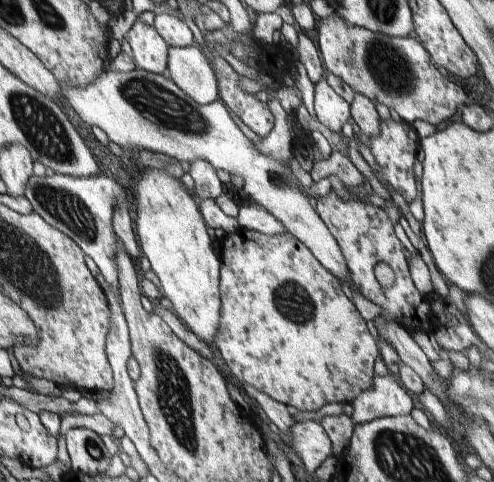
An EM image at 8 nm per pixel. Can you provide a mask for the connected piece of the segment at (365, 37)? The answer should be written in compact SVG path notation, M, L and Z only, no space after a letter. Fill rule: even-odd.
M338 13L318 23L318 48L326 71L342 78L355 93L396 110L412 125L414 120L440 124L452 118L466 102L466 92L456 82L443 76L424 45L414 35L391 37L358 25L349 25Z

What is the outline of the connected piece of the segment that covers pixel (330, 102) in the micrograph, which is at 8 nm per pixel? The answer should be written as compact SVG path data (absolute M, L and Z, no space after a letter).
M322 78L315 84L315 111L324 126L341 133L342 126L350 120L351 104L330 87L326 78Z

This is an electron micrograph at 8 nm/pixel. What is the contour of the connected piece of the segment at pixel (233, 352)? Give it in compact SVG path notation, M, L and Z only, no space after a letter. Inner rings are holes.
M242 227L233 233L226 233L221 241L221 257L223 258L222 273L220 275L220 294L222 295L222 314L219 318L219 329L215 336L215 345L222 354L224 362L230 368L235 382L246 383L258 390L264 391L270 398L284 403L287 406L295 406L299 411L308 410L314 412L331 402L351 403L363 390L371 386L374 375L374 362L380 357L379 346L376 345L374 336L366 325L366 321L356 309L354 301L347 288L329 270L316 260L310 249L302 244L288 231L274 236L254 232Z

